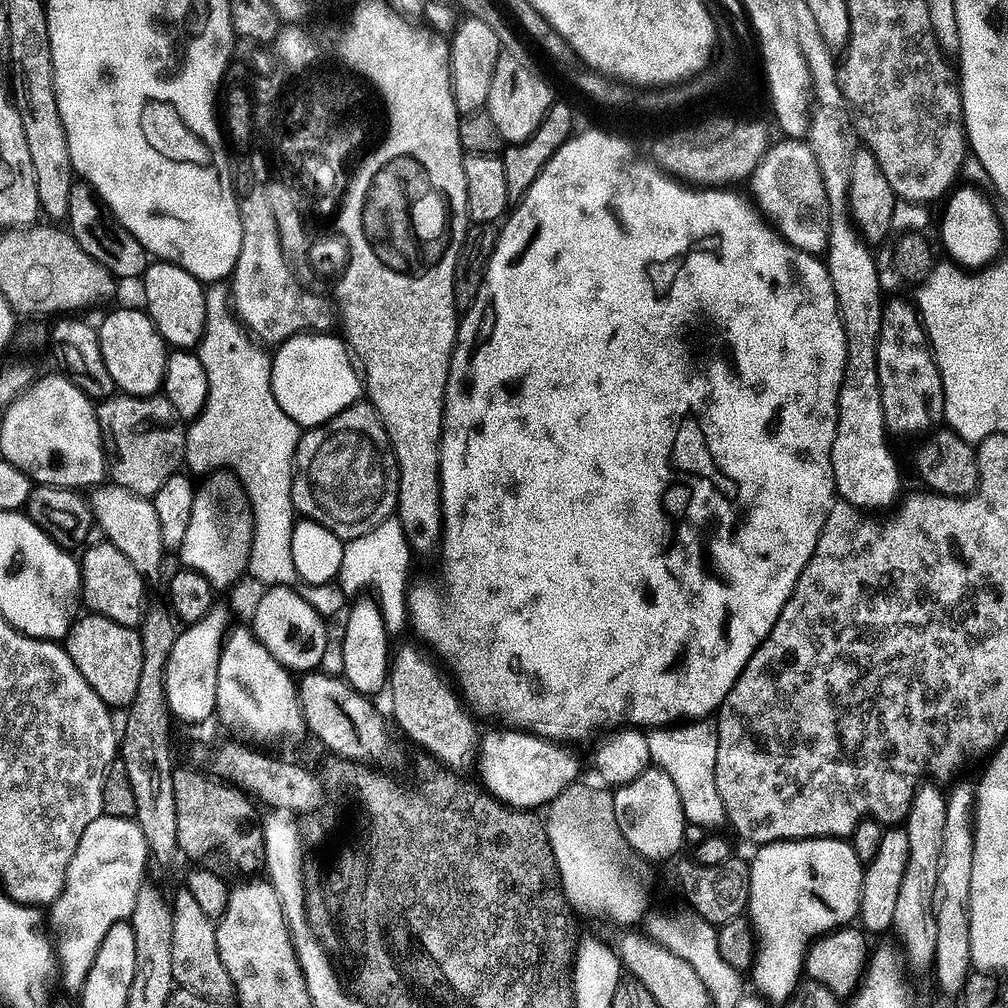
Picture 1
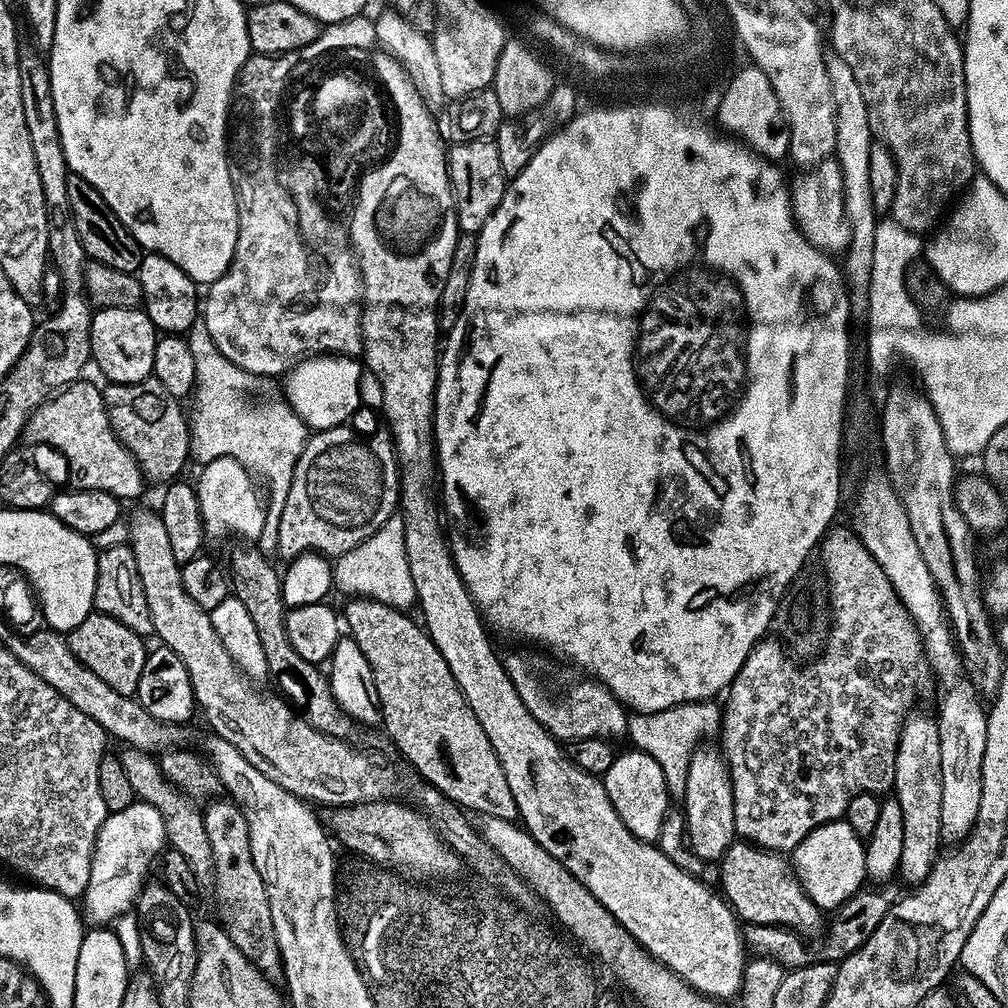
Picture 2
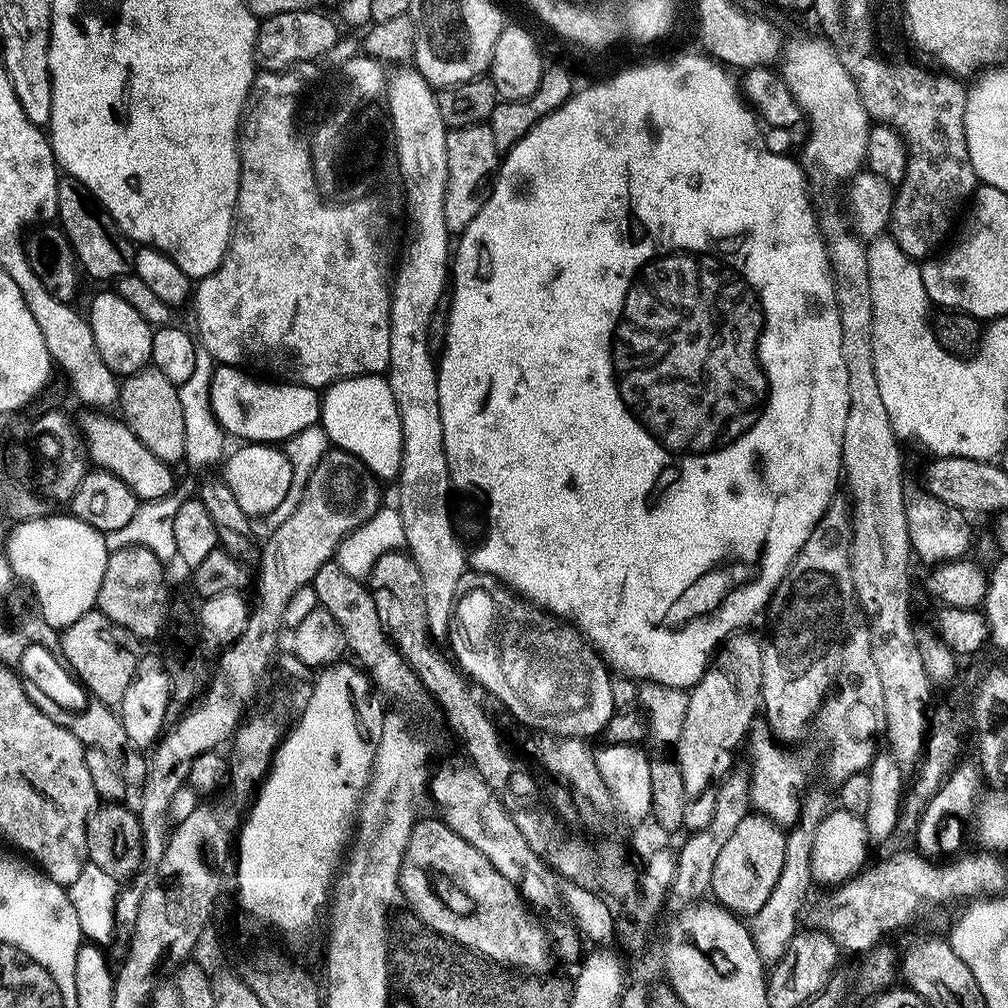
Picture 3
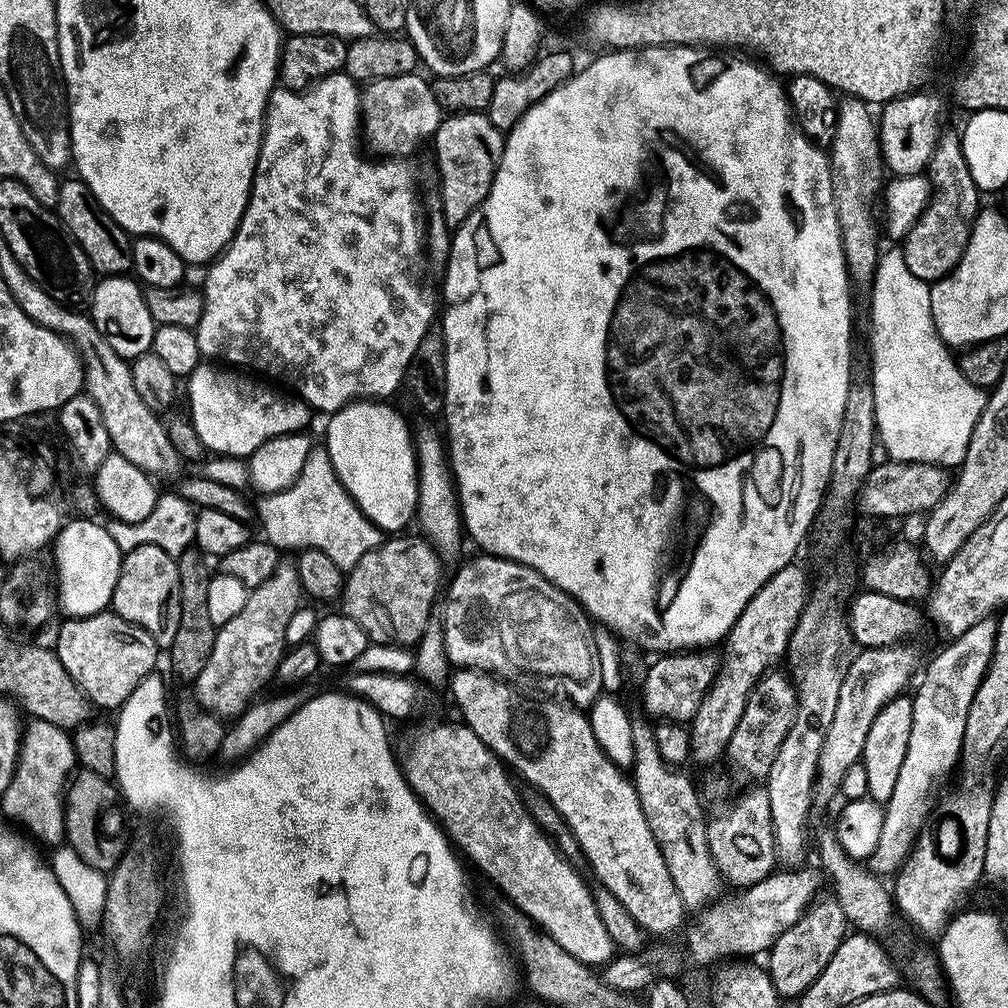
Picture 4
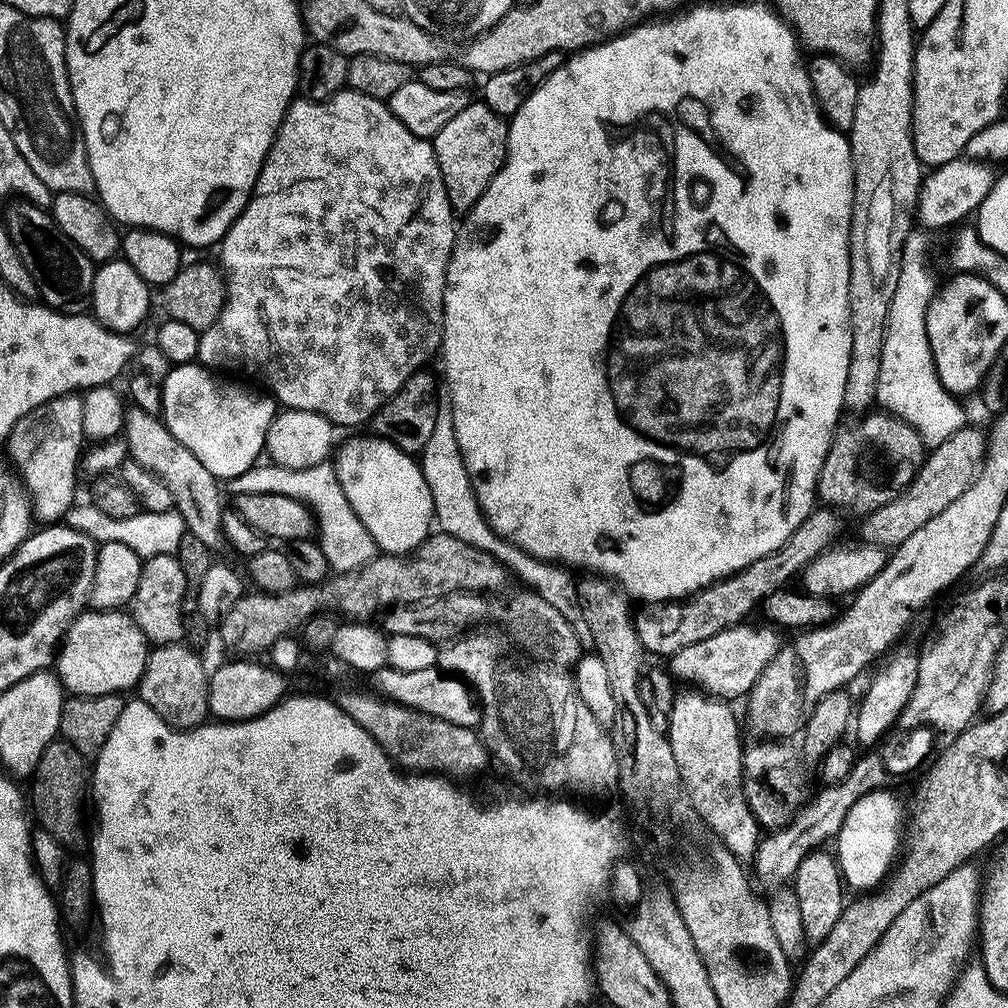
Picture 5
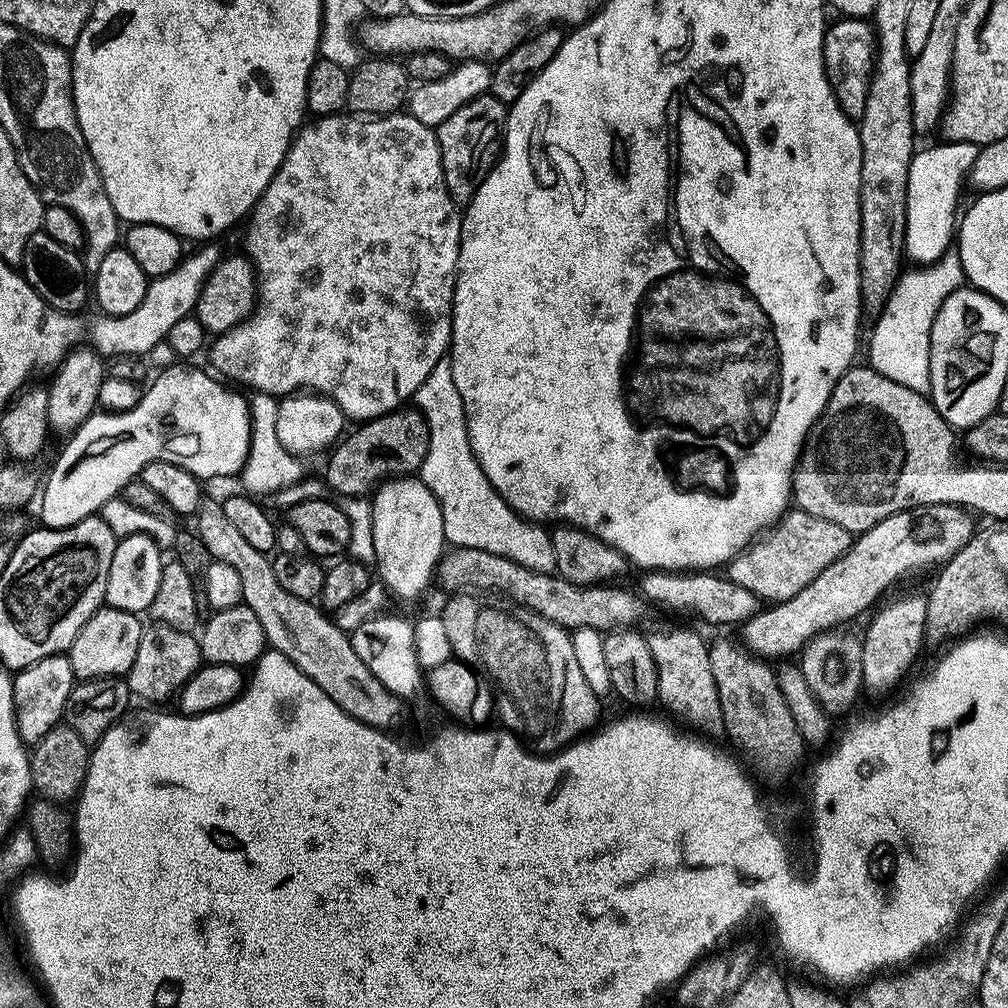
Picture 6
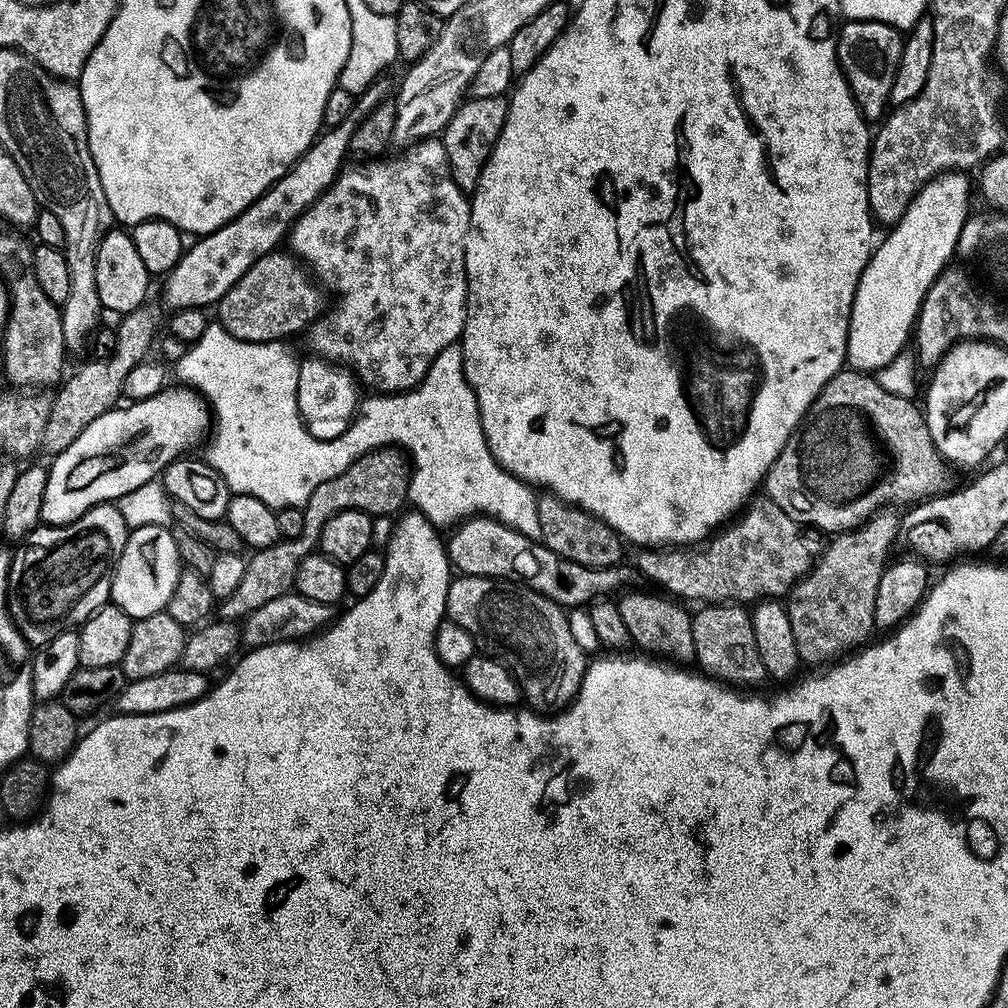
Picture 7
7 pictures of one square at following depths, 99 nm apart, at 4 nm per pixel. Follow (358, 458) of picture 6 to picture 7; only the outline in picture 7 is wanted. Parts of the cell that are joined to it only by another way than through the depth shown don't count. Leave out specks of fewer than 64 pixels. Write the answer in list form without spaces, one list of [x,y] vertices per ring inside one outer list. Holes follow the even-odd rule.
[[[396,448],[380,449],[363,456],[345,474],[324,482],[314,490],[303,511],[305,516],[304,532],[294,540],[282,540],[274,547],[255,553],[248,563],[242,585],[234,594],[224,600],[218,608],[223,621],[238,622],[240,618],[250,618],[254,611],[260,610],[272,600],[291,593],[295,589],[299,564],[318,549],[322,530],[330,521],[346,510],[358,510],[373,518],[393,517],[401,513],[410,498],[412,470],[407,455]]]

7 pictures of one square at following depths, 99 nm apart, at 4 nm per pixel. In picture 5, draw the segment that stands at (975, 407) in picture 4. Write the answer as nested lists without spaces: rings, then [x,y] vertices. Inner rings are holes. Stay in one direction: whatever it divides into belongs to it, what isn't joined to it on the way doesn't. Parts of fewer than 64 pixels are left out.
[[[914,230],[903,248],[902,278],[892,299],[888,337],[882,354],[879,403],[891,415],[914,425],[925,445],[934,449],[942,446],[942,442],[954,438],[954,434],[961,432],[969,420],[960,405],[963,403],[945,390],[940,375],[936,373],[936,362],[932,359],[932,347],[928,341],[926,318],[938,288],[927,268],[929,236],[925,231]]]

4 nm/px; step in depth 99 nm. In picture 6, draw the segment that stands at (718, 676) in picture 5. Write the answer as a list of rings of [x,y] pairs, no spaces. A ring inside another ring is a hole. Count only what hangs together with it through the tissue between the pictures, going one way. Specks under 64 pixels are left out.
[[[937,504],[934,511],[920,510],[915,514],[911,511],[899,512],[886,518],[886,522],[878,522],[878,526],[874,526],[874,530],[863,533],[853,543],[851,551],[844,555],[843,560],[830,566],[830,570],[826,570],[826,574],[822,574],[811,586],[802,590],[802,594],[798,594],[798,598],[762,610],[756,617],[743,625],[743,643],[753,656],[765,662],[777,662],[776,660],[784,662],[803,653],[804,647],[816,636],[848,626],[851,620],[858,619],[863,612],[871,613],[881,603],[881,601],[879,602],[880,595],[888,591],[907,572],[916,572],[919,568],[926,568],[930,564],[943,565],[956,553],[961,552],[972,541],[974,535],[971,518],[973,519],[965,509],[959,506]]]

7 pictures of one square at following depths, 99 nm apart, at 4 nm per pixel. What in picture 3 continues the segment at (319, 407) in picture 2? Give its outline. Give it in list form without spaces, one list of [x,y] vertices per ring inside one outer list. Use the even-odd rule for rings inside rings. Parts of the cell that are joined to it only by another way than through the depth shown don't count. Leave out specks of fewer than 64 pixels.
[[[362,376],[350,380],[338,380],[323,393],[322,427],[329,440],[339,451],[356,457],[361,465],[373,472],[373,477],[381,476],[384,480],[395,481],[400,474],[404,461],[404,435],[402,418],[396,405],[396,399],[384,376]]]

